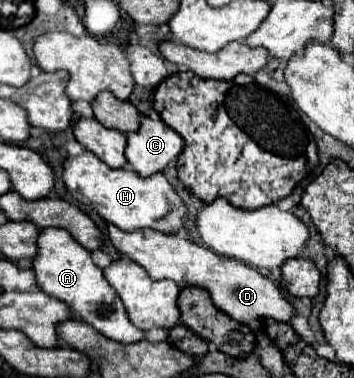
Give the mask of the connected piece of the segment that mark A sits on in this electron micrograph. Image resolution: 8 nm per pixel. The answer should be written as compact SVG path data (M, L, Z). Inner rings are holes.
M49 227L39 235L39 255L33 261L33 271L37 275L37 283L51 297L67 303L75 317L89 323L93 329L103 333L109 339L121 343L137 343L145 339L145 331L137 329L125 313L125 307L113 287L105 281L103 271L93 265L91 253L81 247L65 229Z

